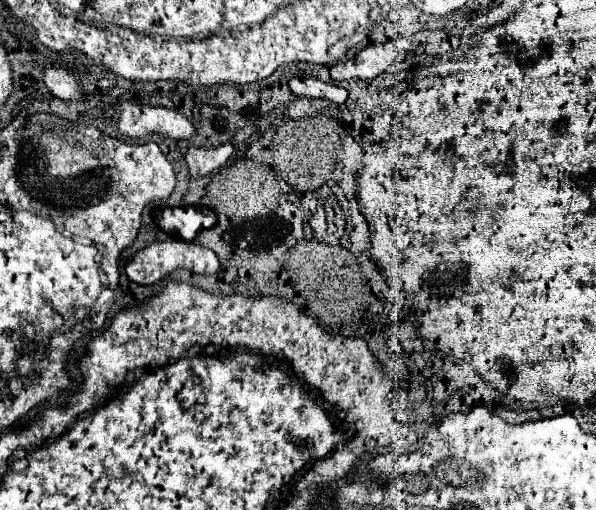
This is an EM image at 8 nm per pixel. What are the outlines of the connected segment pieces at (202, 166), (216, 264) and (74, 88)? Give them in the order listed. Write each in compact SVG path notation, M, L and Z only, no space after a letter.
M230 142L218 146L218 148L190 148L186 152L186 164L188 170L192 174L192 178L202 178L206 174L210 174L212 170L224 166L228 162L228 158L232 156L234 146Z
M168 238L164 242L154 242L152 246L140 250L126 266L126 274L132 282L136 284L156 284L160 282L162 278L170 276L174 270L190 270L194 274L204 274L204 276L210 276L210 274L218 274L220 272L220 260L216 258L216 254L204 246L200 246L198 242L184 242L184 240L178 240L178 238Z
M64 68L60 70L44 70L44 84L48 86L48 90L62 98L62 100L80 100L82 98L82 88L80 88L80 82L70 74L66 72Z

